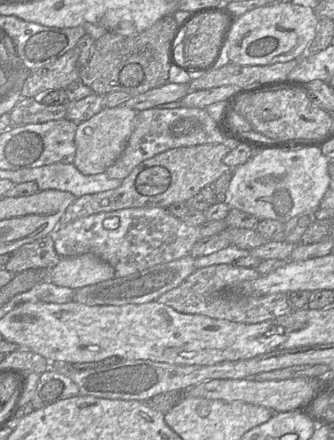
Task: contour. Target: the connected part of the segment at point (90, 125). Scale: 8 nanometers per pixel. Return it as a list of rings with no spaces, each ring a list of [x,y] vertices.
[[[125,105],[105,107],[90,119],[77,125],[74,165],[84,175],[106,172],[122,154],[135,126],[137,111]]]

